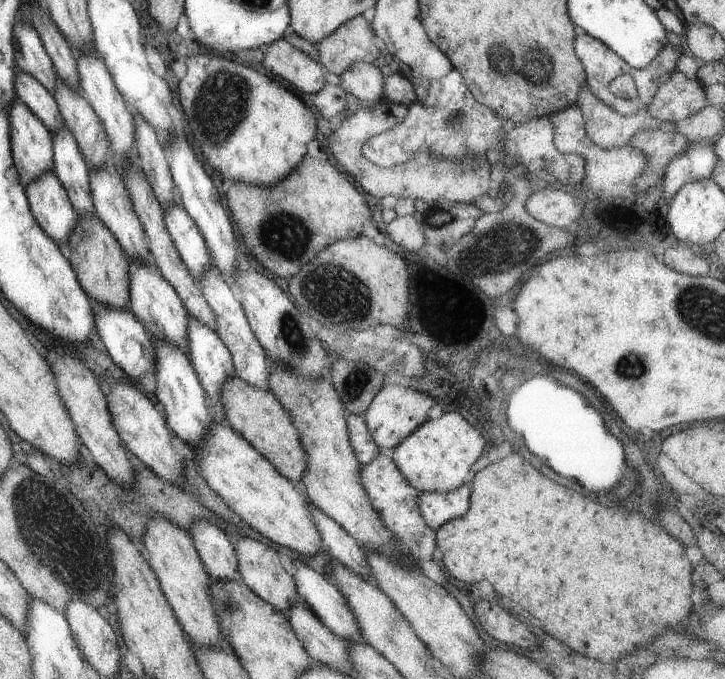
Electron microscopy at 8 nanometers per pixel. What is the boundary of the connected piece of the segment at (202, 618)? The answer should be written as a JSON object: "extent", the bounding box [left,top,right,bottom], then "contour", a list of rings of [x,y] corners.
{"extent":[141,515,226,648],"contour":[[[155,515],[146,522],[141,542],[149,554],[149,566],[155,573],[161,592],[187,640],[195,647],[225,648],[226,643],[220,637],[220,624],[209,594],[210,576],[200,561],[187,528]]]}

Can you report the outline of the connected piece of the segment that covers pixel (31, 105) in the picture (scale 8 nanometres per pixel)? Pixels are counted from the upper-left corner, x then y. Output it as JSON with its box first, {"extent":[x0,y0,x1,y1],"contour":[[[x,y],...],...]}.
{"extent":[14,68,64,133],"contour":[[[16,68],[14,77],[14,93],[16,97],[45,125],[51,133],[56,133],[64,126],[63,117],[52,94],[32,76],[22,73]]]}

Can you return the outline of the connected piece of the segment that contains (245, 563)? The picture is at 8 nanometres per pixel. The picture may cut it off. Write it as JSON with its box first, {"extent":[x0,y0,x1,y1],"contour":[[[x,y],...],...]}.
{"extent":[233,536,302,613],"contour":[[[243,536],[233,544],[236,552],[239,580],[249,590],[252,590],[253,594],[256,594],[282,613],[289,611],[293,605],[302,603],[302,600],[298,598],[294,578],[283,569],[283,564],[281,564],[275,550],[268,548],[261,542]]]}

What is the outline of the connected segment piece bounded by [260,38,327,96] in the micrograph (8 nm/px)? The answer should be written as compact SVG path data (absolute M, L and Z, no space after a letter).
M282 38L269 44L260 66L263 66L263 70L274 74L277 80L285 80L287 86L300 95L312 96L326 83L327 71L323 66L297 48L292 47Z

